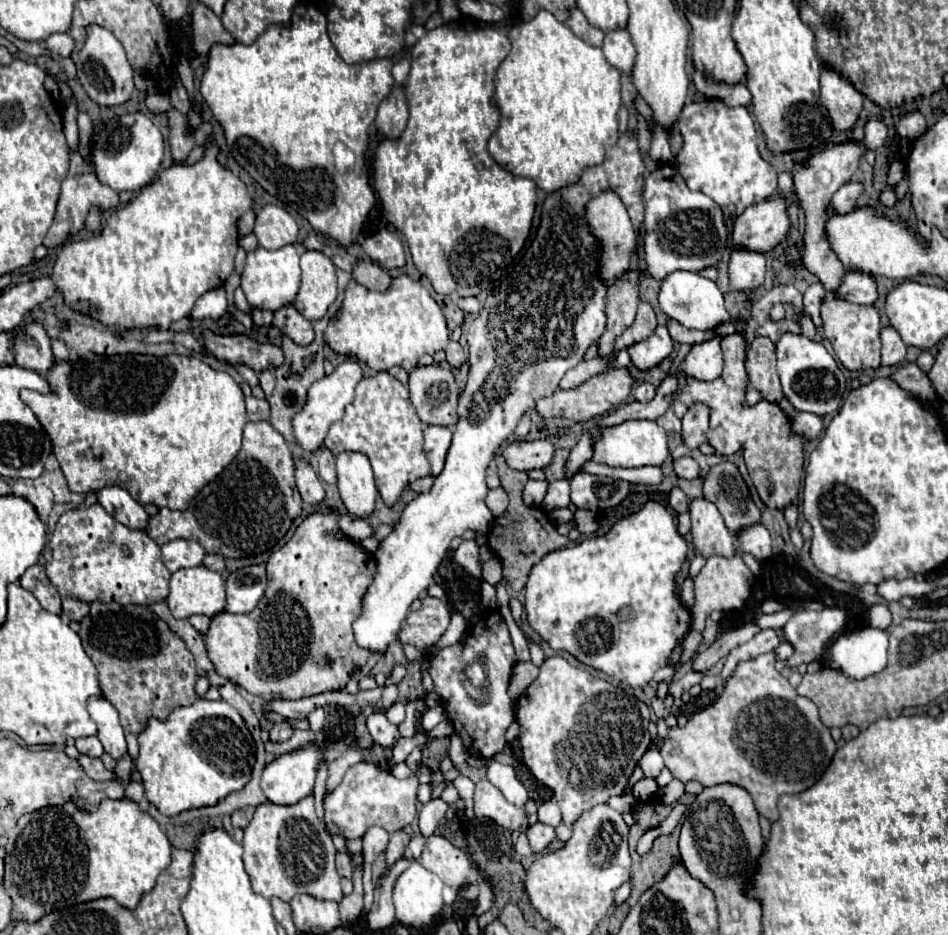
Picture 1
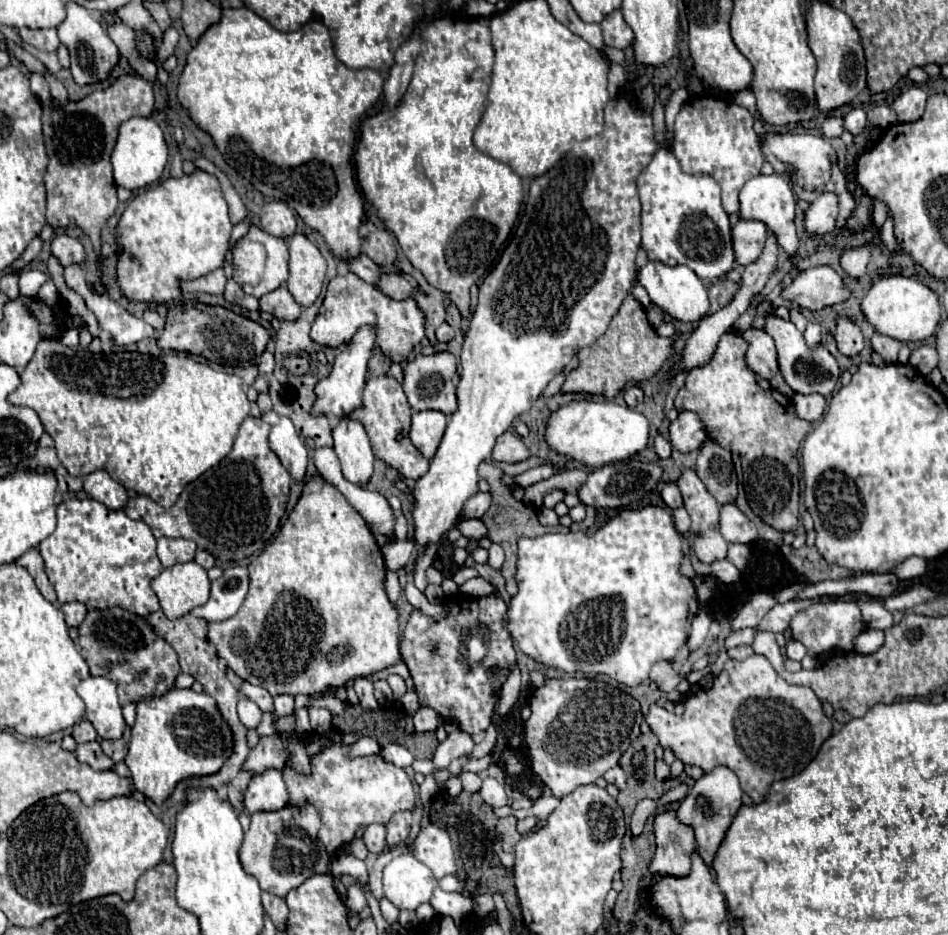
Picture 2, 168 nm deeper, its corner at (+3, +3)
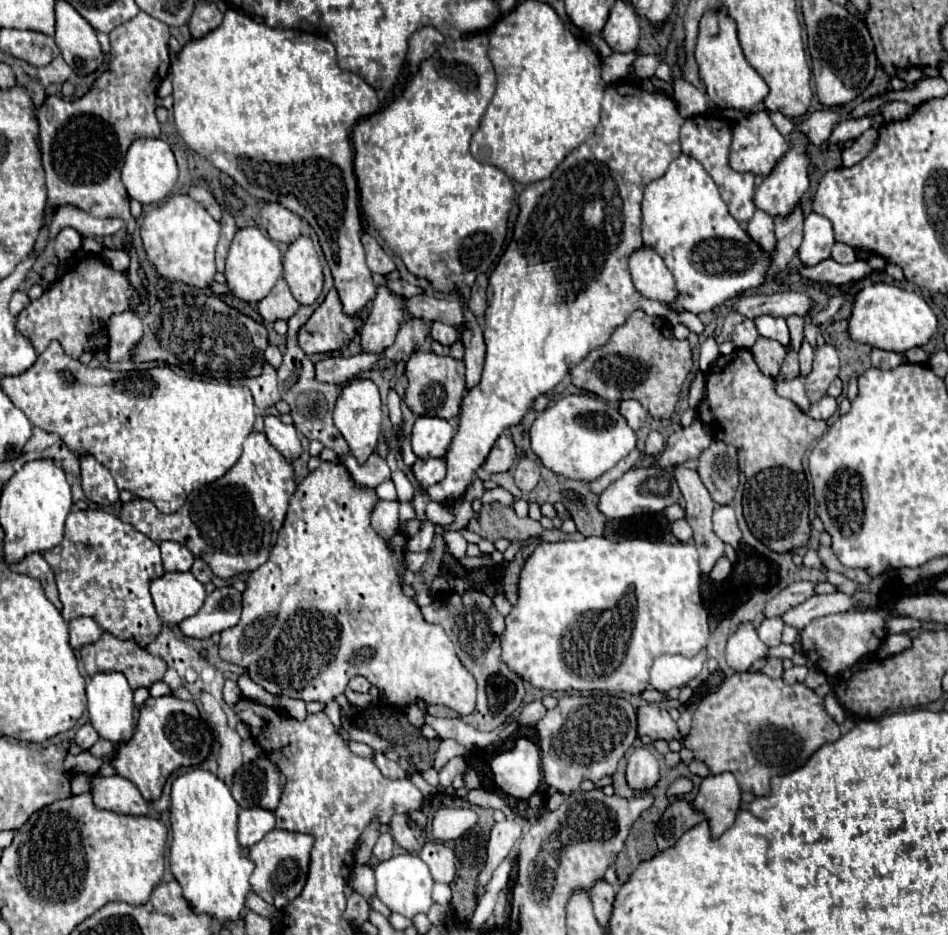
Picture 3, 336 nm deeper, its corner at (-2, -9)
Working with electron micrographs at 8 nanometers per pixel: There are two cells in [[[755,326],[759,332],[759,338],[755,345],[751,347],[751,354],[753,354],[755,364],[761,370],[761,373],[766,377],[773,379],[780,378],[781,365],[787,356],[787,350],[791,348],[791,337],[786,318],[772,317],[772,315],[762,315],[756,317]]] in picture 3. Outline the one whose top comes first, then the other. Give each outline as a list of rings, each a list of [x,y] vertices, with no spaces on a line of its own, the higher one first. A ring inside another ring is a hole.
[[[762,315],[756,317],[755,326],[759,336],[774,339],[781,343],[785,350],[791,348],[791,337],[786,318],[772,317],[772,315]]]
[[[759,336],[750,350],[755,364],[763,375],[773,379],[780,378],[781,365],[783,365],[783,361],[787,356],[787,350],[781,343],[774,341],[774,339]]]

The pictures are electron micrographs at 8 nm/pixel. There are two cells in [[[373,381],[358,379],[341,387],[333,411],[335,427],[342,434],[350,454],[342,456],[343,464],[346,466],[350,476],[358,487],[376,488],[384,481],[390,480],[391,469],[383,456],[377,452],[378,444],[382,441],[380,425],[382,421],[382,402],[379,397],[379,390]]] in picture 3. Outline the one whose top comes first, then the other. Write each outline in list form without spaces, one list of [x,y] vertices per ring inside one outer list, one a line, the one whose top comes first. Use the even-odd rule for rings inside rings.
[[[368,379],[350,382],[341,387],[340,397],[338,397],[333,411],[335,427],[345,439],[351,456],[355,457],[359,464],[365,464],[369,457],[376,453],[378,444],[382,441],[380,434],[382,402],[377,388],[377,385]]]
[[[377,451],[369,457],[365,464],[359,464],[351,454],[342,456],[342,461],[358,487],[376,488],[384,481],[390,480],[391,469],[385,458]]]

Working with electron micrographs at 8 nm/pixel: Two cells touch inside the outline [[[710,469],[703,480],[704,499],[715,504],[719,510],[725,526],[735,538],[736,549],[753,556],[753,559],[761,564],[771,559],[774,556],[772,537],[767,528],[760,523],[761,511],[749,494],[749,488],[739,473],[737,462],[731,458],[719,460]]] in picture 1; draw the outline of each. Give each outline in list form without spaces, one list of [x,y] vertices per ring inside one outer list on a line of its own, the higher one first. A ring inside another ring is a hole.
[[[731,458],[719,460],[710,469],[703,480],[704,499],[715,504],[719,514],[723,517],[725,526],[729,529],[729,533],[735,538],[744,528],[760,524],[761,511],[749,494],[749,488],[739,473],[737,462]]]
[[[761,523],[741,530],[735,537],[735,545],[738,551],[753,556],[761,564],[774,556],[772,537]]]

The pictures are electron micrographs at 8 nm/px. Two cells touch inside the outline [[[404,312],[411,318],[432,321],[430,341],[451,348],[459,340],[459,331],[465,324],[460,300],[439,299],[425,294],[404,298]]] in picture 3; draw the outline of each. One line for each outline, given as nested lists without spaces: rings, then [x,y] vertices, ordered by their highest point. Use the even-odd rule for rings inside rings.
[[[425,294],[404,298],[404,312],[411,318],[423,318],[428,321],[440,321],[459,330],[465,324],[460,300],[439,299]]]
[[[440,321],[432,322],[430,341],[437,341],[443,347],[451,348],[459,340],[459,331],[453,325],[441,323]]]

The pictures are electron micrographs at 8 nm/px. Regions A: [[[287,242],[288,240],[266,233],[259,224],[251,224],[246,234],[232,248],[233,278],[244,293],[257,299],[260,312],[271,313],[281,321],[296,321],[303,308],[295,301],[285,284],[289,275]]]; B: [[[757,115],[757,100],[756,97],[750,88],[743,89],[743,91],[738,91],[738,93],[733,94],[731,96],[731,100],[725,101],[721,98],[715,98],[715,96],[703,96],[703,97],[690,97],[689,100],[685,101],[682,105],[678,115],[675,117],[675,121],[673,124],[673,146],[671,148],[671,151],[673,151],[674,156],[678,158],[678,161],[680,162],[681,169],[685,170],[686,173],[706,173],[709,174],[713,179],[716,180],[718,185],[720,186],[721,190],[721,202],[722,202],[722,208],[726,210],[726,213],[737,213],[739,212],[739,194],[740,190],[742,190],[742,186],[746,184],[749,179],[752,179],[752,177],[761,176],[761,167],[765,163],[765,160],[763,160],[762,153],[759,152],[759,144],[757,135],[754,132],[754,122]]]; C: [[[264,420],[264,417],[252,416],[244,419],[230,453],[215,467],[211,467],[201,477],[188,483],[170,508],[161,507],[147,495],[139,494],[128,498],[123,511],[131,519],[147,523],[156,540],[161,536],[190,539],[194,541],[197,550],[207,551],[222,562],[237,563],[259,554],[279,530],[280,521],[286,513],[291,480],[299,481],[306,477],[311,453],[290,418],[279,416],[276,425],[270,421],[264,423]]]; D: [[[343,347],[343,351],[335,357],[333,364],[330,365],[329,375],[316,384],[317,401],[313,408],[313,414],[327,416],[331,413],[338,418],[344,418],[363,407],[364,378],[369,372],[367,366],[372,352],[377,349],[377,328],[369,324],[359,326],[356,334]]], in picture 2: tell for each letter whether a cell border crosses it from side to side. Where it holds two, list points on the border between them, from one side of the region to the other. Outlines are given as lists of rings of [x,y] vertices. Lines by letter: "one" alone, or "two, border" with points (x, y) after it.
A: two, border (285, 284), (279, 284), (265, 292), (257, 300)
B: two, border (731, 100), (744, 106), (755, 115)
C: two, border (271, 423), (267, 434), (269, 448), (293, 478)
D: one

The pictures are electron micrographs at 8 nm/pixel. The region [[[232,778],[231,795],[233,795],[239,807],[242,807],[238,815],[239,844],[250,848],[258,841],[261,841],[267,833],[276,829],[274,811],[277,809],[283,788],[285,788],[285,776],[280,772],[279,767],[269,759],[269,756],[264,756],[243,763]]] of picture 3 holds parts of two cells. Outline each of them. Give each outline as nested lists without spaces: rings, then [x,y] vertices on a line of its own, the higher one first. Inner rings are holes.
[[[269,756],[243,763],[232,778],[231,795],[239,807],[277,809],[286,780]]]
[[[263,807],[241,808],[238,819],[239,844],[244,847],[250,848],[276,829],[274,811]]]

